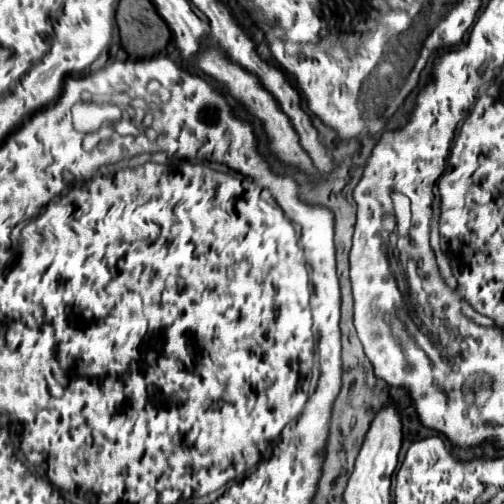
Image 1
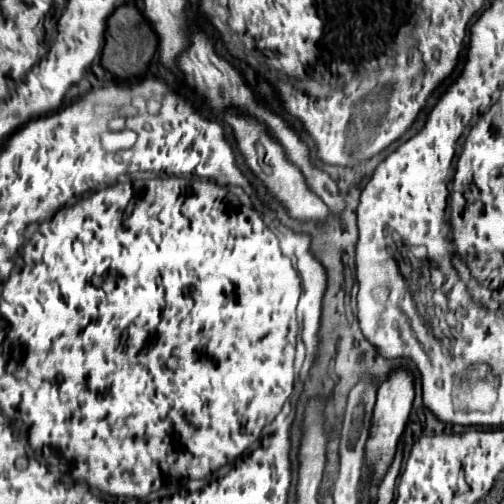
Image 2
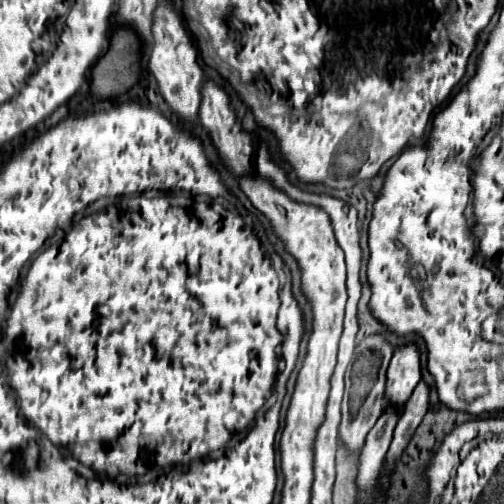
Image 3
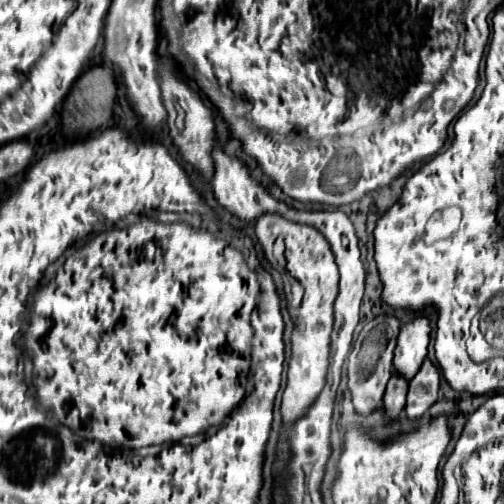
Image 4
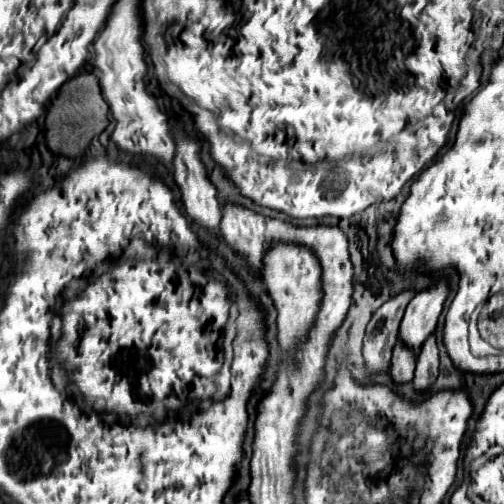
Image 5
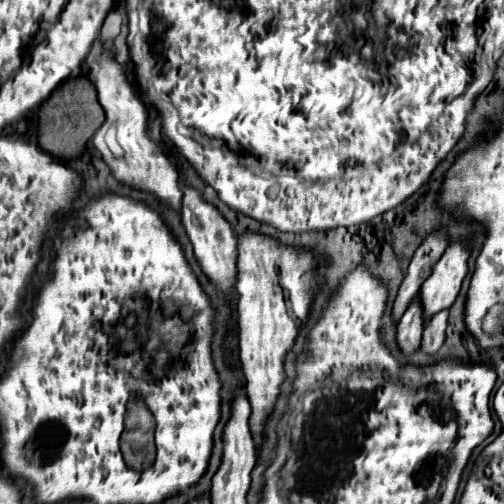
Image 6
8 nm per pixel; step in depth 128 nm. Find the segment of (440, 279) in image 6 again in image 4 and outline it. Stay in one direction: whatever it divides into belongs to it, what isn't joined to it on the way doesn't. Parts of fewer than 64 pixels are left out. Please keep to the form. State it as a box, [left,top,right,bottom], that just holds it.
[394,316,430,380]

